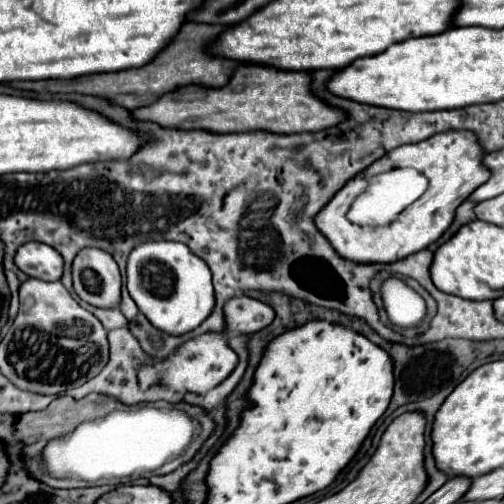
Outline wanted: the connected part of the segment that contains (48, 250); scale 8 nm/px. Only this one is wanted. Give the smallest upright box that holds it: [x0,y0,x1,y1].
[15,242,63,282]

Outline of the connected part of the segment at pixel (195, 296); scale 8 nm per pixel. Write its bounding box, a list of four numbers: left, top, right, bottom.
[127,242,213,334]

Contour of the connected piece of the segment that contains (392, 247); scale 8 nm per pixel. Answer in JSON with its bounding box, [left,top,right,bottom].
[315,130,491,262]

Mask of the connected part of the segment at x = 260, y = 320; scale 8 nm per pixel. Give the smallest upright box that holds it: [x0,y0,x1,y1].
[225,296,275,334]

